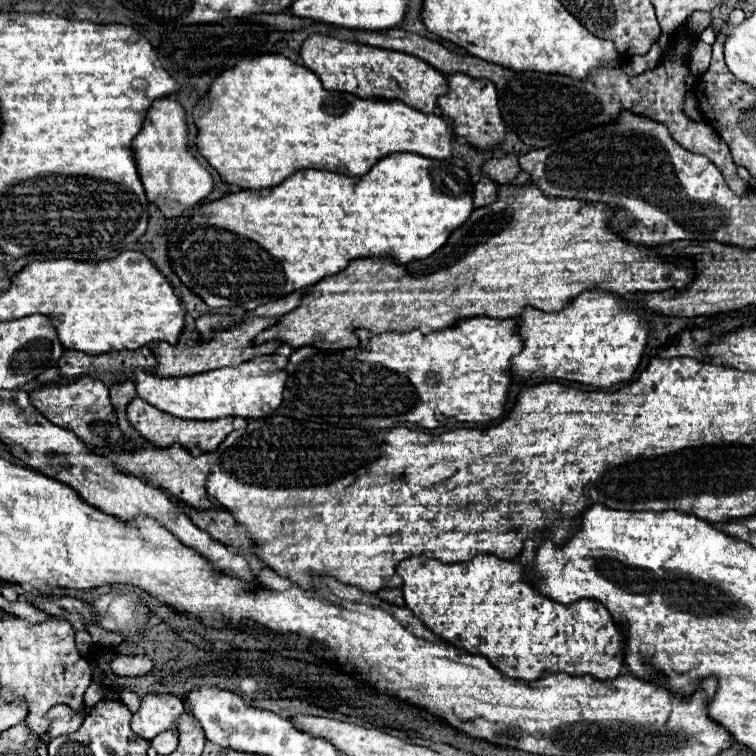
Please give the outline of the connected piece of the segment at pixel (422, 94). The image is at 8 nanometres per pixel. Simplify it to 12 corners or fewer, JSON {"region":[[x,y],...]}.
{"region":[[312,33],[300,51],[330,91],[436,111],[446,77],[420,57]]}

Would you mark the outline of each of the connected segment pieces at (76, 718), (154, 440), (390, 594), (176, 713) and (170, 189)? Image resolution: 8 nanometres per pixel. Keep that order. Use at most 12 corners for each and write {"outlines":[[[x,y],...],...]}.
{"outlines":[[[68,705],[48,711],[48,739],[70,735],[82,725],[84,715]],[[140,397],[130,425],[152,445],[180,445],[194,455],[214,451],[232,417],[190,421]],[[380,589],[378,597],[398,605],[404,605],[400,589]],[[148,693],[132,715],[146,741],[168,729],[184,705],[176,695]],[[158,99],[132,145],[148,201],[174,219],[214,191],[186,111]]]}

